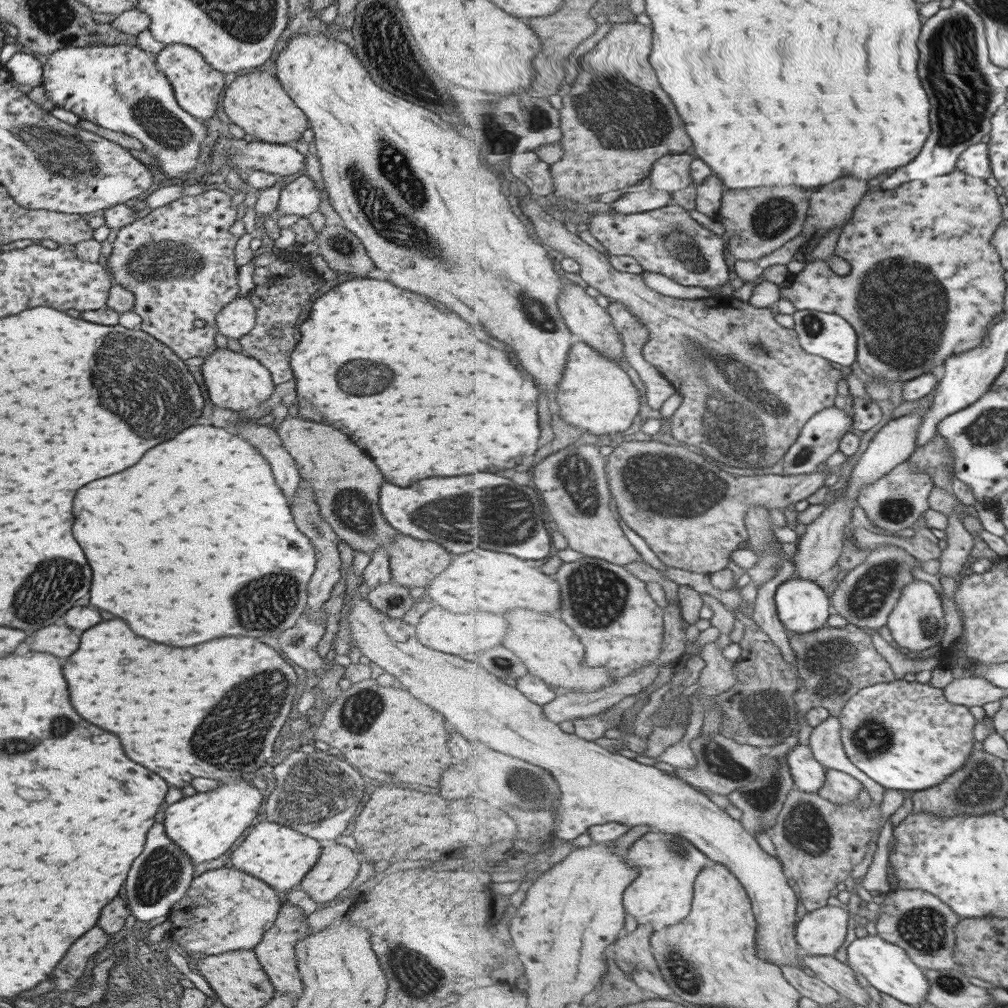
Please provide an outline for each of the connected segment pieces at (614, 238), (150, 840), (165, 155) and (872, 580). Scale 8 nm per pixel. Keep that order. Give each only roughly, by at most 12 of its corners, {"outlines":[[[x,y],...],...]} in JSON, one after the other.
{"outlines":[[[679,204],[611,208],[588,229],[609,254],[685,286],[731,284],[731,244]],[[161,824],[145,834],[125,896],[137,921],[167,918],[191,859]],[[137,45],[42,64],[54,106],[139,140],[166,177],[205,126]],[[880,546],[834,586],[832,603],[868,631],[887,625],[921,560]]]}

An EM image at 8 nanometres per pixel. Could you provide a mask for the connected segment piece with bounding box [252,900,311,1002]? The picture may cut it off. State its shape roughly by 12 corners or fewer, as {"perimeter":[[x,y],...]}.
{"perimeter":[[280,902],[252,948],[277,995],[303,992],[294,946],[311,933],[297,905]]}

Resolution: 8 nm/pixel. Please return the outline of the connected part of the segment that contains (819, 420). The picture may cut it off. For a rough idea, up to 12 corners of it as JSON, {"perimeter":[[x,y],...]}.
{"perimeter":[[830,406],[787,451],[782,474],[809,474],[827,462],[854,426]]}

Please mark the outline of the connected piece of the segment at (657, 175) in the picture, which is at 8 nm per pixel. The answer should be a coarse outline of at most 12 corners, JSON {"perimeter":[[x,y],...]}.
{"perimeter":[[669,153],[654,164],[652,186],[683,190],[694,182],[697,156]]}

